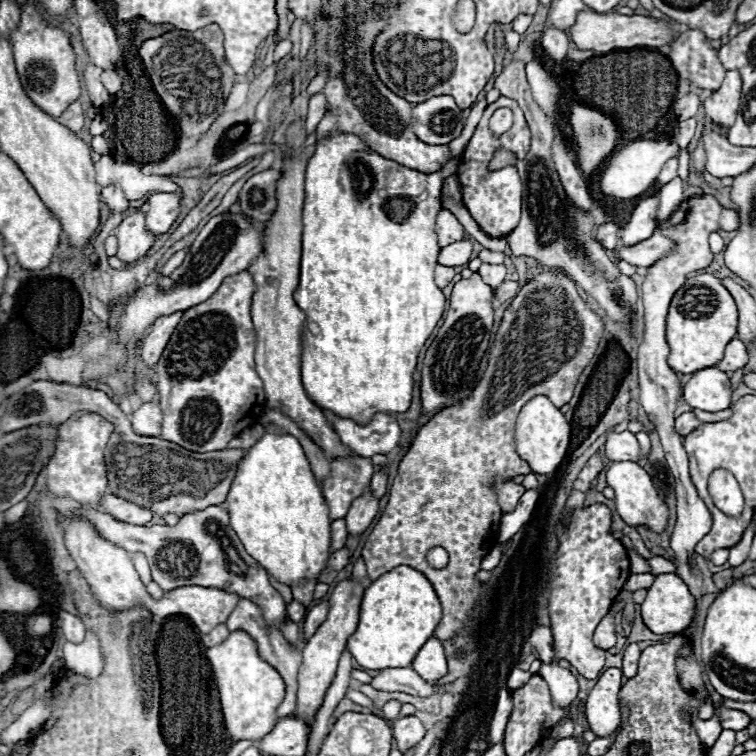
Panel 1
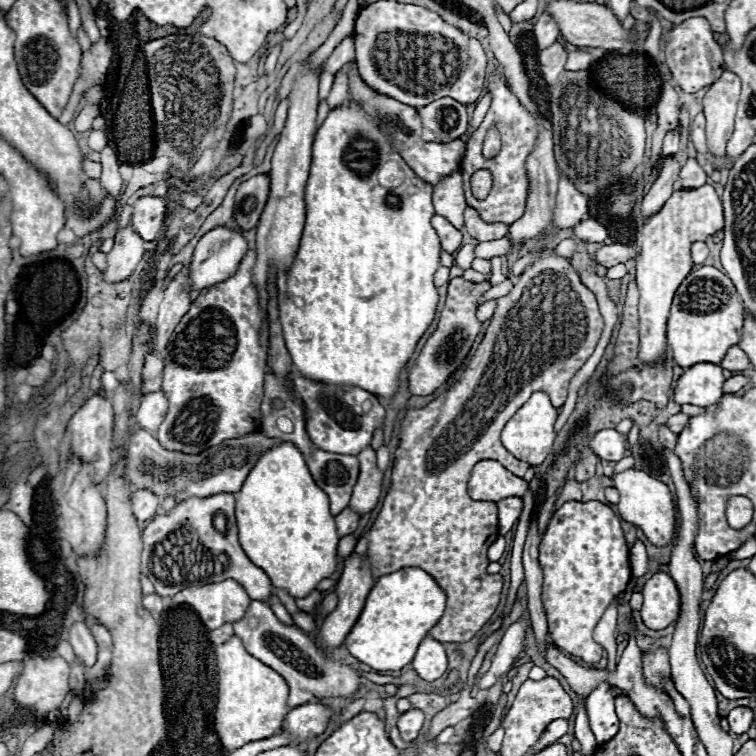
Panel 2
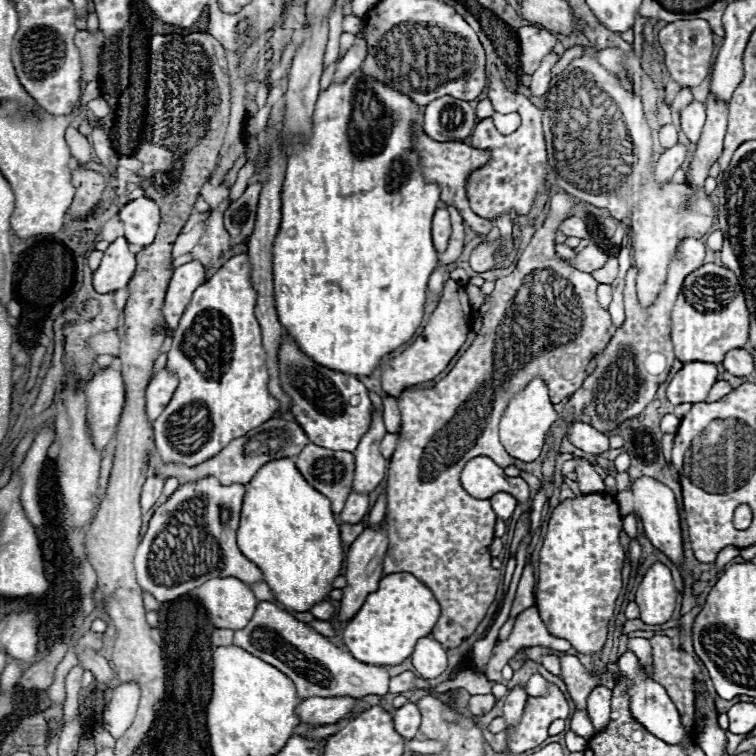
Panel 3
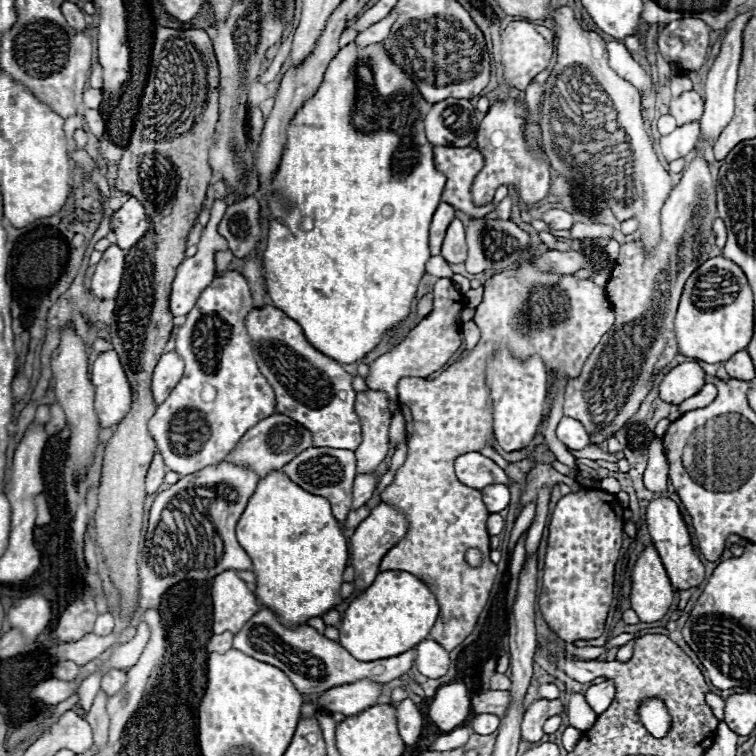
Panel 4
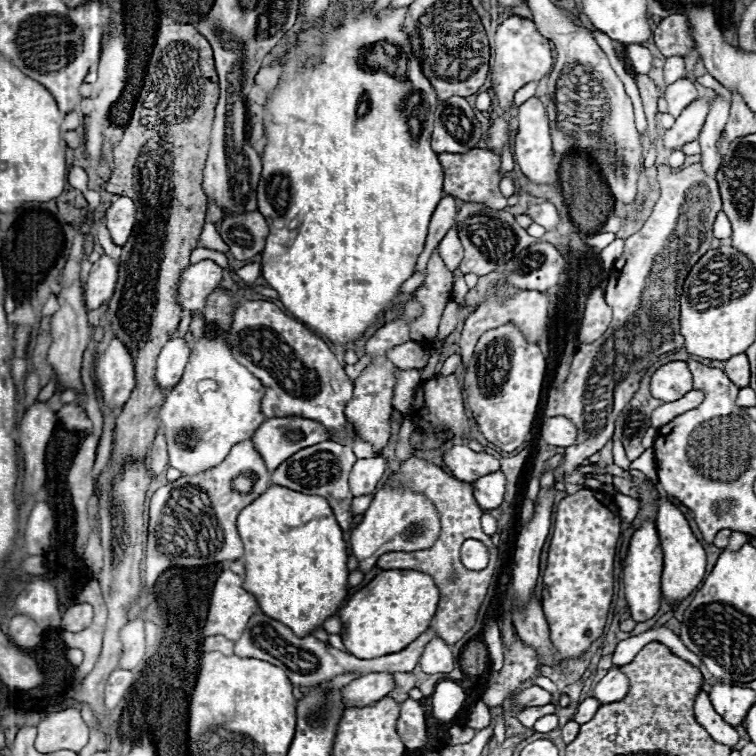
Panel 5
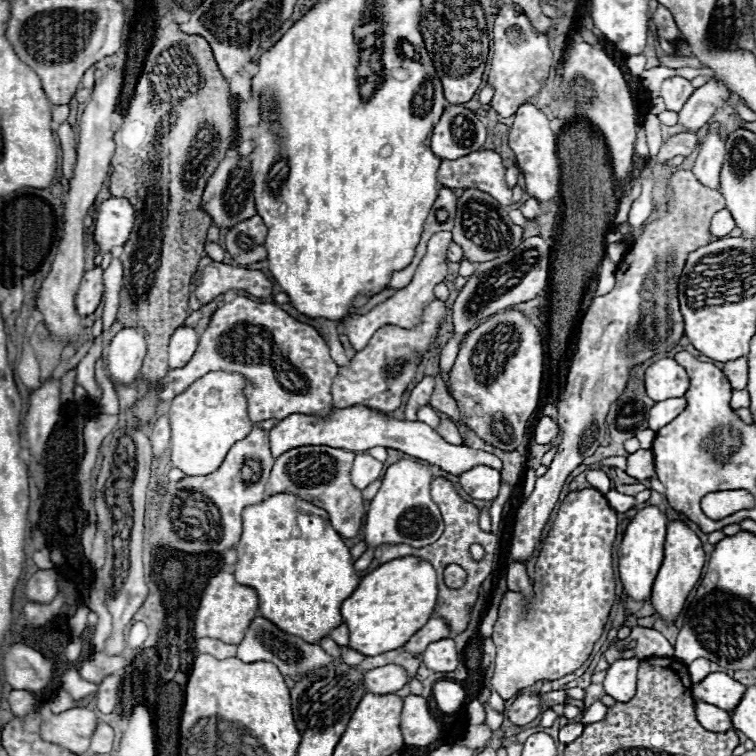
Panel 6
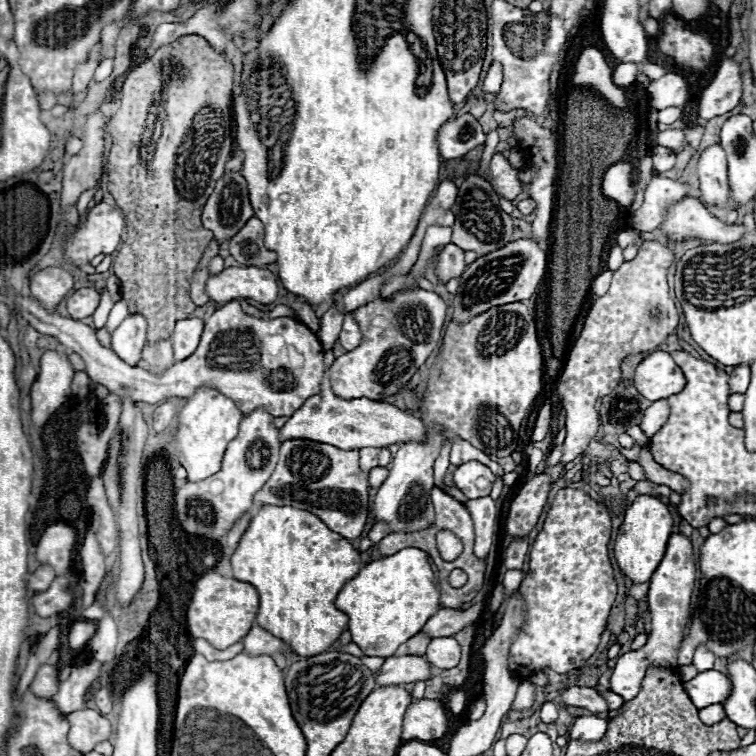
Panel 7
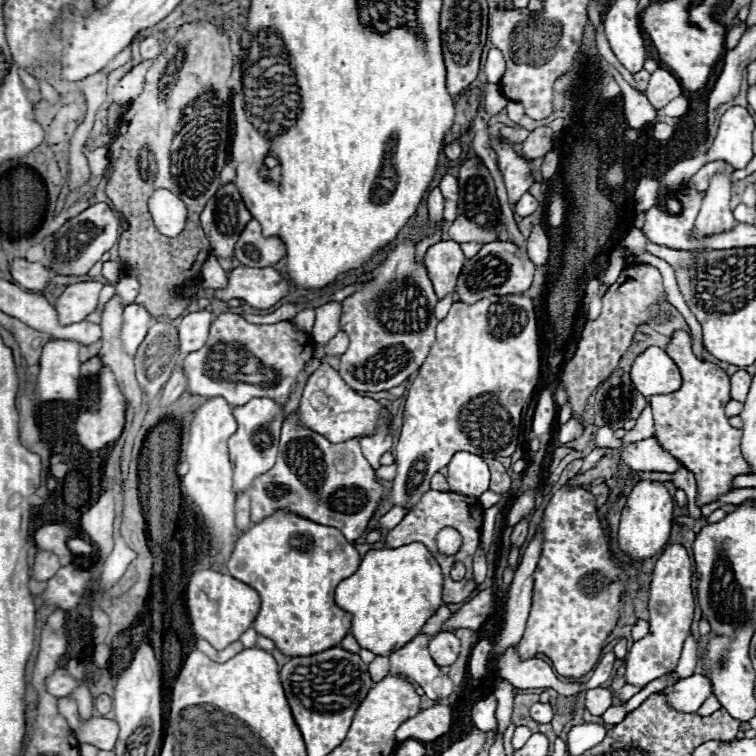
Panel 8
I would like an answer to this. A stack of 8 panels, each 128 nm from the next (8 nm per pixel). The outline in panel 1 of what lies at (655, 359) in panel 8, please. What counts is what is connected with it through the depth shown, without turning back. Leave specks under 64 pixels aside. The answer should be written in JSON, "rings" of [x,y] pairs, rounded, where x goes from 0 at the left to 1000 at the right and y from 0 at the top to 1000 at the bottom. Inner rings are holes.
{"rings":[[[931,487],[915,495],[915,503],[905,511],[905,529],[923,542],[952,545],[968,534],[966,500],[950,487]]]}

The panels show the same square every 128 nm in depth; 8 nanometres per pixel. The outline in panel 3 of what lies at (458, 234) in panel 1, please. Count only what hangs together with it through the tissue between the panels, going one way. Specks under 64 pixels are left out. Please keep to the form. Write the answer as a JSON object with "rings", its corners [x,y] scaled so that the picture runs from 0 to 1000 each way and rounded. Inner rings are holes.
{"rings":[[[579,275],[574,283],[571,294],[571,315],[574,315],[574,328],[585,336],[590,331],[590,323],[595,317],[595,283],[587,275]]]}

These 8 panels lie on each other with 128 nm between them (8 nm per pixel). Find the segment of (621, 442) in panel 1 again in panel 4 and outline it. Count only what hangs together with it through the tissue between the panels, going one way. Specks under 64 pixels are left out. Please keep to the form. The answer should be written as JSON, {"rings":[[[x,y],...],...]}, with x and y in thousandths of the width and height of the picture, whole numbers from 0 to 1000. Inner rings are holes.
{"rings":[[[743,553],[735,566],[735,577],[741,585],[746,585],[751,590],[751,595],[772,595],[772,593],[783,590],[780,574],[759,553]]]}

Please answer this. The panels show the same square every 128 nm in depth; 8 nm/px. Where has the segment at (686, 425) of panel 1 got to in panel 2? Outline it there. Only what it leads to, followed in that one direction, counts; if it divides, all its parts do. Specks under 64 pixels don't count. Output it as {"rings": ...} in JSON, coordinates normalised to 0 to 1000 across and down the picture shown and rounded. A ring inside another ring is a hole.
{"rings":[[[897,545],[897,548],[892,548],[892,550],[886,550],[886,553],[884,553],[881,563],[884,563],[892,574],[897,574],[897,571],[902,571],[902,566],[910,561],[910,556],[913,556],[913,550],[907,550],[907,548]]]}

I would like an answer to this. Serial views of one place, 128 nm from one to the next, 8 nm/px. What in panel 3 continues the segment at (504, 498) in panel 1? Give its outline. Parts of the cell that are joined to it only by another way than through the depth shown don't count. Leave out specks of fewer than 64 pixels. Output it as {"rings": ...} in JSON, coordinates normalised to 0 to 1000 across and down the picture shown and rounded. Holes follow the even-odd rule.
{"rings":[[[643,603],[624,606],[611,622],[611,643],[627,659],[643,661],[653,656],[653,651],[675,651],[685,664],[701,661],[701,646],[696,635],[677,632],[667,627],[667,619],[653,614]]]}

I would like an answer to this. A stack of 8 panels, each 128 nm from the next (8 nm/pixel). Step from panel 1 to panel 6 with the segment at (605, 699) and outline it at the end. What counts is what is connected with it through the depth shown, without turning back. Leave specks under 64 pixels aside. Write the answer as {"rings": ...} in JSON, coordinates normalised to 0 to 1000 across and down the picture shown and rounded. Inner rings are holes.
{"rings":[[[815,873],[799,897],[799,915],[810,921],[815,929],[831,929],[841,915],[841,889],[844,873]]]}

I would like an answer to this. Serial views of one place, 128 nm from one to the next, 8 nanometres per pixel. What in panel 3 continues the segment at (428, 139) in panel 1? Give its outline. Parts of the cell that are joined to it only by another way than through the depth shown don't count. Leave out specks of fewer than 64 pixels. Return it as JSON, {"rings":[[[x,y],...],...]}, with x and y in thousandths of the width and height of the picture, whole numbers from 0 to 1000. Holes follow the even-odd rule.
{"rings":[[[585,127],[561,143],[561,175],[579,188],[614,185],[630,167],[627,143],[598,127]]]}

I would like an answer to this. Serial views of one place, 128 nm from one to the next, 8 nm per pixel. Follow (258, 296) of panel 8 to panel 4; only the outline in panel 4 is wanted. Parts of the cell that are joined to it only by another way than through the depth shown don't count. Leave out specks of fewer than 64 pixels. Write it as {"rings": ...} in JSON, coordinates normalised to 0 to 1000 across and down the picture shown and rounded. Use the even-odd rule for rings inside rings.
{"rings":[[[299,263],[286,265],[283,267],[278,282],[278,292],[272,302],[270,302],[270,307],[267,307],[267,312],[265,312],[262,320],[262,333],[254,341],[246,341],[235,352],[233,368],[228,373],[228,389],[225,389],[225,413],[228,413],[228,418],[246,418],[257,407],[265,386],[283,370],[283,333],[302,328],[300,319],[287,306],[288,296],[300,274]]]}

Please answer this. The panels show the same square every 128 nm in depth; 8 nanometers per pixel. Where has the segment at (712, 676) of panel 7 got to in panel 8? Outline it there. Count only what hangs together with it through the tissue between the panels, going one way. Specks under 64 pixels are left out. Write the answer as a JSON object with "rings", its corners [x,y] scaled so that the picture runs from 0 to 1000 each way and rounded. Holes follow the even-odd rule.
{"rings":[[[915,892],[910,897],[899,897],[892,907],[876,913],[884,921],[889,937],[899,942],[921,942],[934,923],[944,918],[939,897],[929,892]]]}

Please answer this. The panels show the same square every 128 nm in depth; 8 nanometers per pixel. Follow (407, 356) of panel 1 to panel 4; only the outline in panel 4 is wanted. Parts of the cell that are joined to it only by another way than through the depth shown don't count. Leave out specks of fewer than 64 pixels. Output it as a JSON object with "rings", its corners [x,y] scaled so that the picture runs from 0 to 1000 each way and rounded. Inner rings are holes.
{"rings":[[[466,56],[452,63],[444,77],[437,82],[429,108],[423,111],[421,122],[392,148],[381,167],[381,188],[368,220],[368,228],[354,246],[354,270],[357,270],[357,286],[362,296],[357,296],[354,310],[354,325],[349,333],[349,368],[352,368],[352,384],[365,407],[370,407],[381,421],[392,423],[405,450],[429,471],[437,471],[439,476],[450,481],[468,481],[484,474],[508,447],[513,447],[513,439],[524,437],[545,413],[545,402],[550,394],[553,373],[558,370],[563,360],[563,347],[569,344],[566,331],[566,302],[569,302],[569,286],[574,286],[574,275],[582,270],[582,259],[590,243],[587,230],[582,230],[574,220],[571,209],[571,190],[563,185],[561,177],[561,156],[566,151],[571,138],[566,138],[553,116],[545,111],[545,106],[516,79],[516,74],[508,69],[505,58],[471,63]]]}

